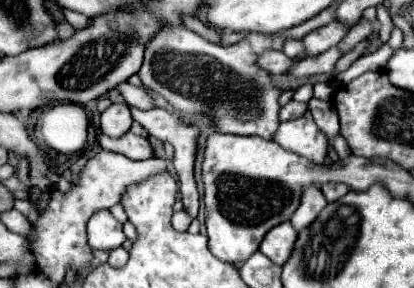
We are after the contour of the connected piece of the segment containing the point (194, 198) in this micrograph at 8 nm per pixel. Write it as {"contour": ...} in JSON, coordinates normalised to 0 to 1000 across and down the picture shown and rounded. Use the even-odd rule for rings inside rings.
{"contour":[[[314,375],[319,382],[319,410],[329,424],[338,424],[367,472],[377,472],[382,486],[391,493],[411,493],[420,507],[420,583],[425,583],[425,604],[435,618],[435,667],[440,667],[440,701],[444,701],[444,722],[449,736],[473,757],[478,743],[478,715],[483,715],[483,674],[478,674],[478,653],[473,653],[473,625],[469,625],[469,563],[473,563],[473,514],[478,514],[478,465],[483,451],[473,438],[459,438],[449,431],[444,417],[435,417],[420,389],[411,382],[391,382],[391,375],[372,375],[372,382],[338,382],[338,375]]]}

